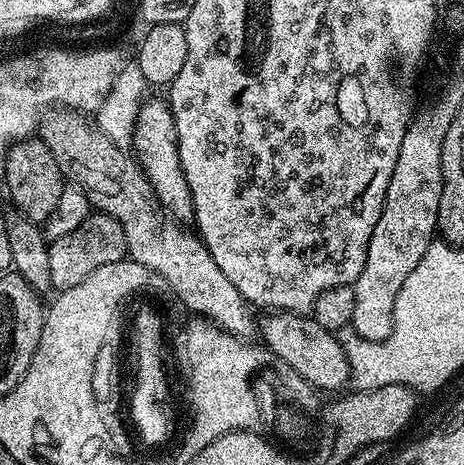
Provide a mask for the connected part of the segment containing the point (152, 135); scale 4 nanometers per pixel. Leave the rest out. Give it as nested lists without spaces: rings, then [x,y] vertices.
[[[148,98],[141,104],[140,114],[136,118],[136,129],[132,132],[131,147],[136,148],[135,159],[148,175],[152,189],[156,191],[156,197],[160,199],[165,212],[173,220],[188,222],[192,220],[190,186],[186,186],[186,178],[182,174],[182,162],[178,158],[172,109],[163,99],[160,100]]]

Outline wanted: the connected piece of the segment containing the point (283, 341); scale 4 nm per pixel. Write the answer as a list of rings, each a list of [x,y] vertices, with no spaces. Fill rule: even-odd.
[[[268,314],[268,316],[259,321],[258,332],[262,337],[263,343],[266,345],[269,352],[283,367],[294,370],[298,374],[302,374],[302,378],[306,378],[306,382],[310,382],[321,393],[327,392],[339,393],[345,383],[349,383],[350,377],[348,374],[348,359],[344,353],[344,345],[333,333],[327,332],[322,326],[318,326],[318,322],[312,319],[308,314]]]

